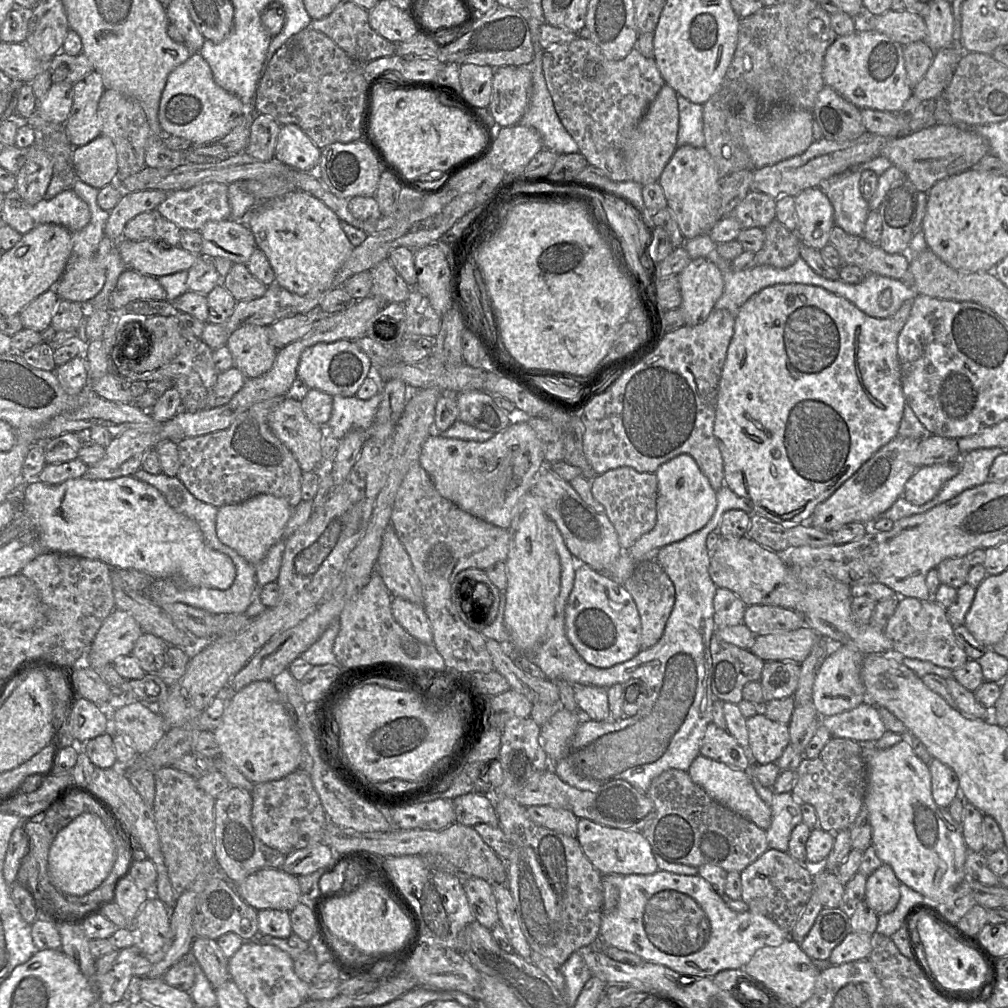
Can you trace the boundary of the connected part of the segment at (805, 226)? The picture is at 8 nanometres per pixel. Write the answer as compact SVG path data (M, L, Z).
M820 187L807 188L794 198L797 217L796 233L801 241L815 249L822 249L829 243L830 232L835 226L831 202Z

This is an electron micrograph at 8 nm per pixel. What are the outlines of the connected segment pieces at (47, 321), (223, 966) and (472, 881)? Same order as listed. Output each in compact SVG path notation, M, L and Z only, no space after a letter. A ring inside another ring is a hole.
M54 289L47 290L32 300L19 313L24 328L39 333L46 330L51 325L59 300Z
M196 937L191 945L191 954L214 989L230 979L228 959L216 940Z
M463 877L463 887L475 920L490 930L499 924L492 884L477 877Z

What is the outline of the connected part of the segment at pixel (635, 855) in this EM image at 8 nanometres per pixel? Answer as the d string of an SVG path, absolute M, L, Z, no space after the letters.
M579 818L576 838L586 857L602 875L649 875L659 870L652 847L642 832L608 827Z

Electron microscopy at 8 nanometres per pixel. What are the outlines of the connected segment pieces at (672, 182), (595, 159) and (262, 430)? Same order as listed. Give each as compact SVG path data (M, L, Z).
M683 145L677 147L664 167L658 183L684 238L692 239L708 234L721 217L721 198L719 180L721 172L705 147Z
M576 38L568 44L551 45L543 52L542 69L557 115L590 165L616 182L630 181L624 161L624 145L649 105L665 84L653 58L644 57L636 47L622 60L608 60L590 39Z
M284 397L252 405L227 428L177 442L177 478L199 500L217 508L239 504L258 494L271 494L295 508L302 501L302 470L291 451L272 433L268 417Z

